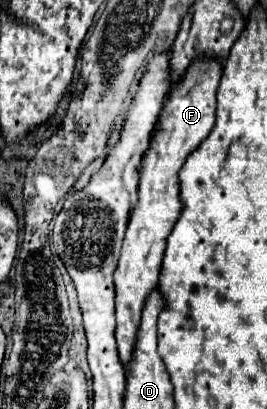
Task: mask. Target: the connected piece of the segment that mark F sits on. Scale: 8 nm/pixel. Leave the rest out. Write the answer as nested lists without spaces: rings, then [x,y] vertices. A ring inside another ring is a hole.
[[[203,60],[195,62],[187,76],[173,88],[167,106],[163,108],[161,128],[153,136],[149,150],[143,156],[141,180],[139,180],[139,202],[131,212],[131,220],[125,232],[123,250],[119,258],[119,266],[115,270],[115,316],[117,316],[117,350],[123,366],[129,366],[133,356],[133,344],[139,332],[141,314],[145,308],[147,292],[157,288],[161,258],[165,250],[165,240],[177,222],[181,212],[179,200],[179,170],[187,162],[189,154],[199,148],[199,144],[207,138],[215,124],[215,92],[221,78],[221,62]]]

